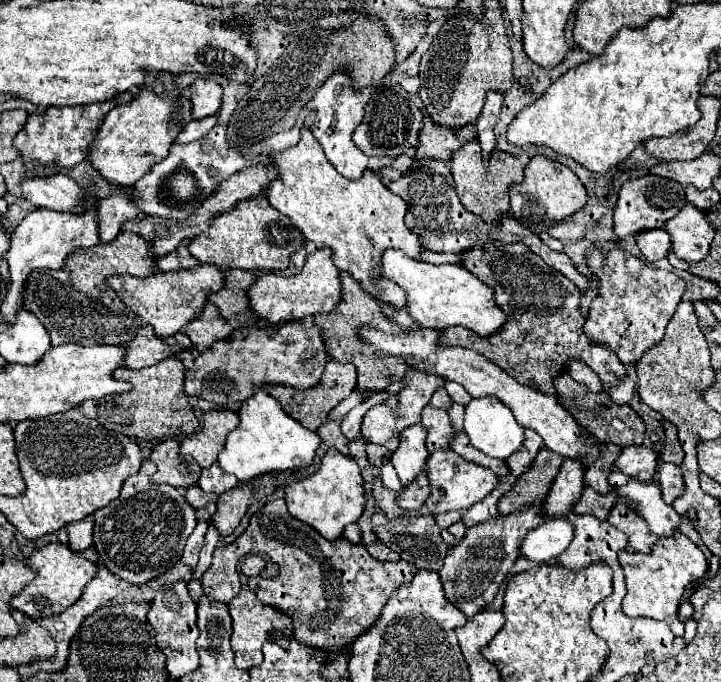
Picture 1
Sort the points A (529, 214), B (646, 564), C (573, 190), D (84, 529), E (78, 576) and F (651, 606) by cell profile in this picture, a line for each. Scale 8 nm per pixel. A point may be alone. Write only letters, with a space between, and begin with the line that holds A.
A C
B F
D
E

